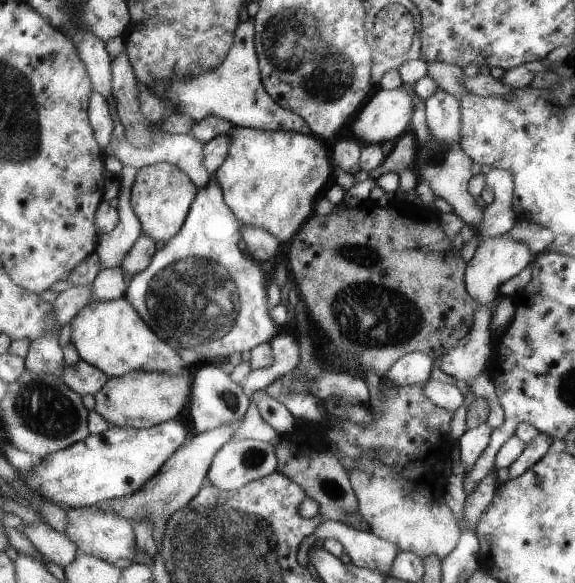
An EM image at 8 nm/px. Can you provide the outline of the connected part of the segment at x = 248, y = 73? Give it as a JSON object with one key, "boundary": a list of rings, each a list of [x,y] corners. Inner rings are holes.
{"boundary":[[[250,16],[238,26],[234,45],[224,65],[200,77],[176,83],[161,83],[157,86],[156,94],[176,107],[180,107],[178,108],[179,114],[190,116],[193,120],[200,121],[209,115],[215,115],[226,118],[233,125],[240,127],[270,130],[271,132],[286,130],[311,135],[312,130],[306,120],[292,110],[279,106],[279,103],[275,102],[275,99],[267,92],[267,88],[264,87],[263,71],[255,46],[255,37],[255,20]],[[162,87],[167,88],[164,93],[161,92]]]}

